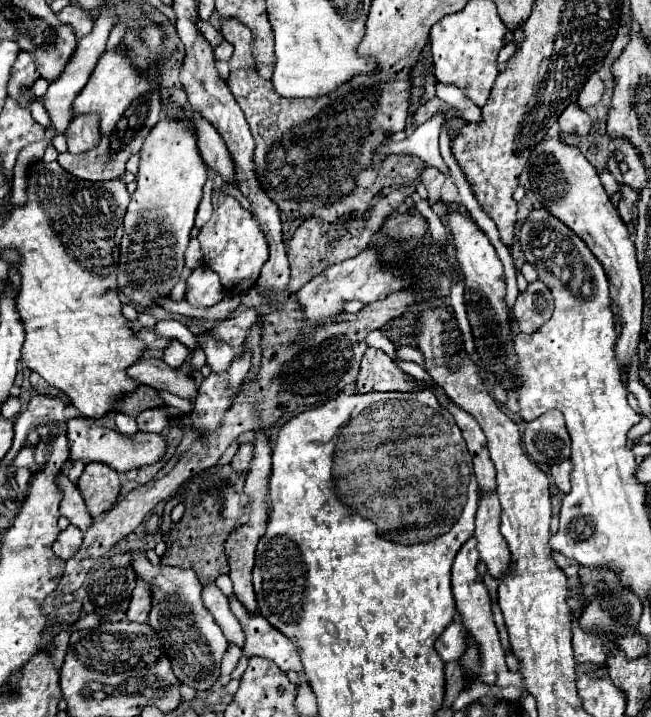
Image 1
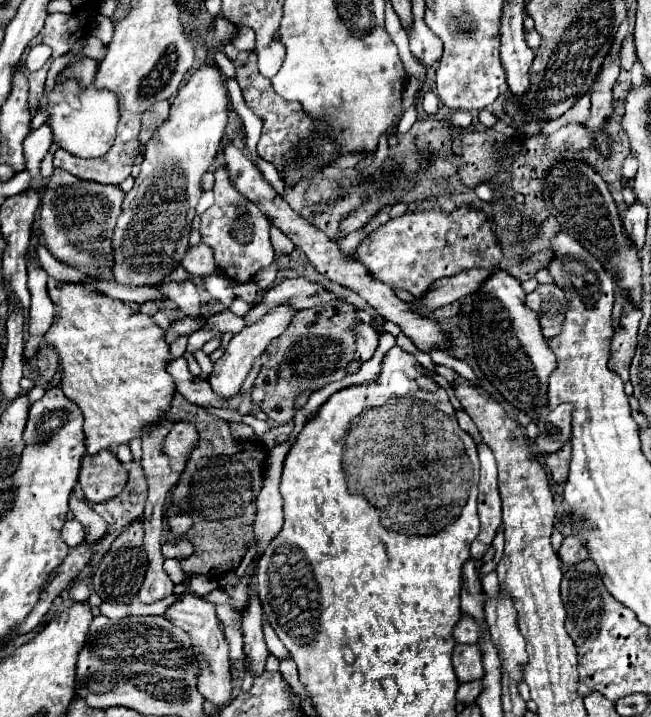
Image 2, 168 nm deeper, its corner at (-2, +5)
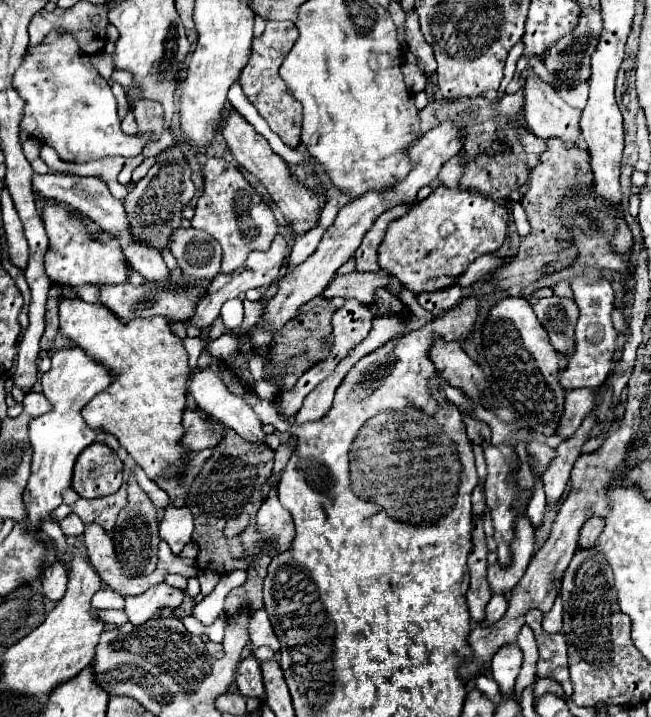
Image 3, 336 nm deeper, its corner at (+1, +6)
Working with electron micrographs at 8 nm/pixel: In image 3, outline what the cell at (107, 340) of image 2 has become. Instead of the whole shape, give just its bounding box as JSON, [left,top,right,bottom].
[59,298,191,506]

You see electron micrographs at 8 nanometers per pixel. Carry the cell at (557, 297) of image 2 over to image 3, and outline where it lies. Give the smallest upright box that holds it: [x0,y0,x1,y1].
[533,296,579,354]

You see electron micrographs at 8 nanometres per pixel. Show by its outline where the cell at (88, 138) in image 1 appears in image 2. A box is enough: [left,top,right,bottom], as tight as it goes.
[38,79,120,159]

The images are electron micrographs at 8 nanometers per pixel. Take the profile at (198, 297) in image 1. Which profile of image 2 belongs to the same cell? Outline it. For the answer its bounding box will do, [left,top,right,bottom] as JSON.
[204,275,236,307]

